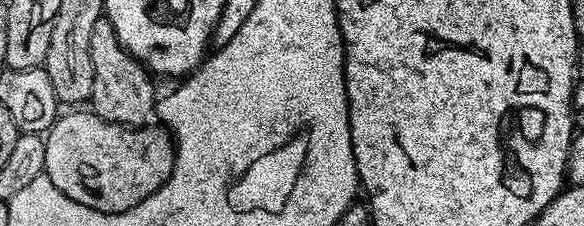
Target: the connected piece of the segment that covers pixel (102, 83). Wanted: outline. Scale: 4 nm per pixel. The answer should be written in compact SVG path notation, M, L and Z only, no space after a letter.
M99 20L96 28L92 28L90 63L94 69L94 83L90 93L90 102L92 107L94 106L95 112L93 111L93 113L99 119L102 117L104 121L110 122L106 124L113 124L118 128L123 128L122 126L141 128L155 117L155 79L141 62L135 60L123 48L112 24L108 21Z

